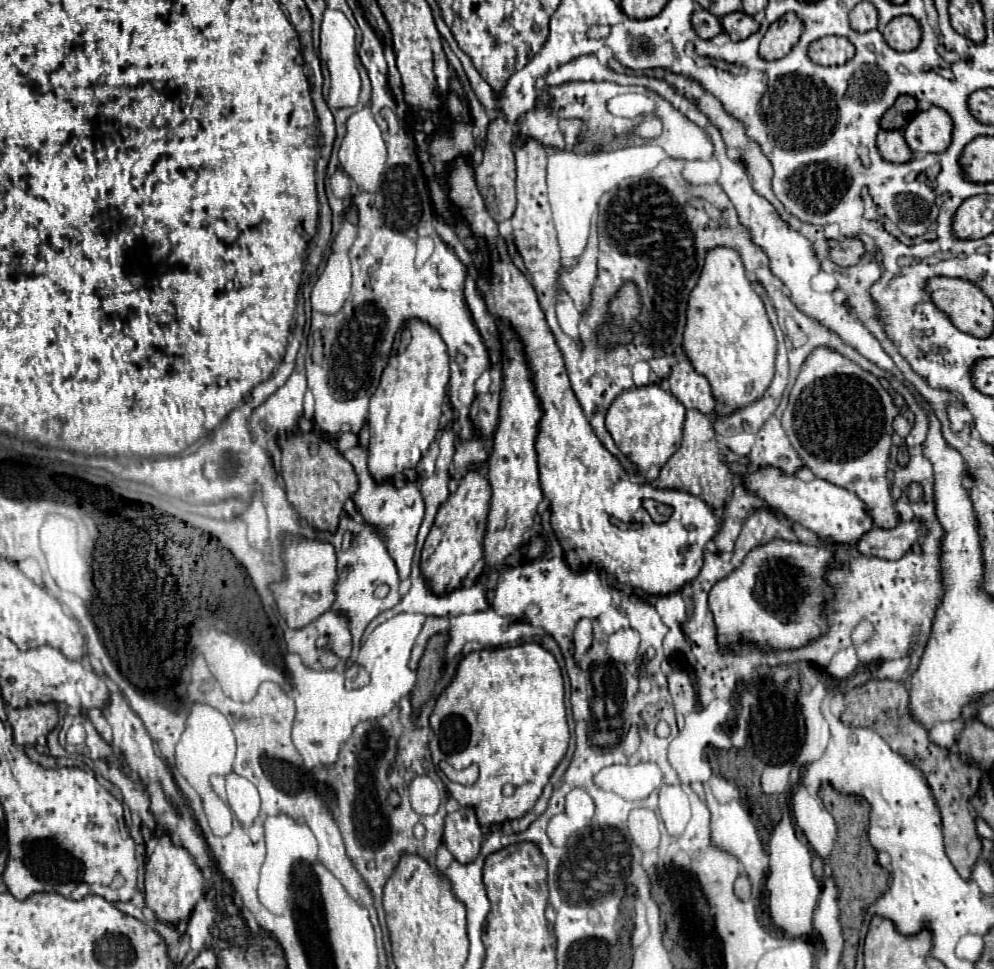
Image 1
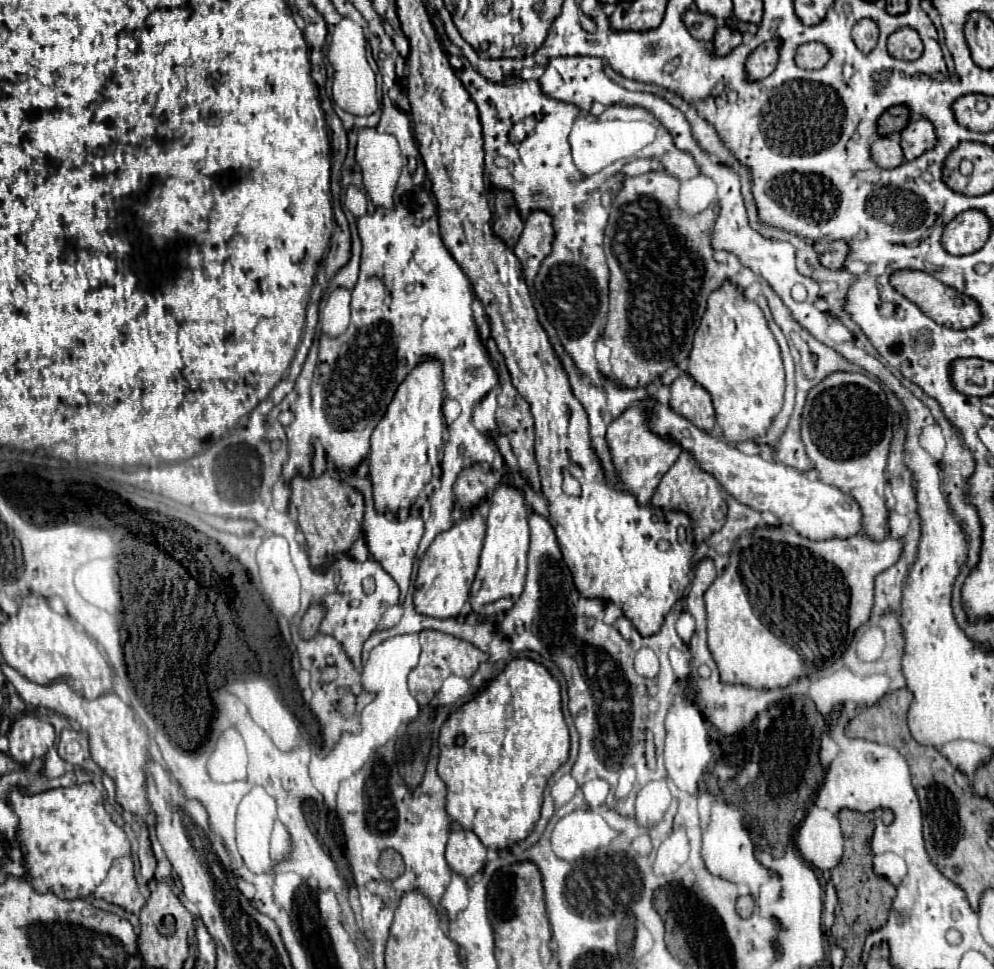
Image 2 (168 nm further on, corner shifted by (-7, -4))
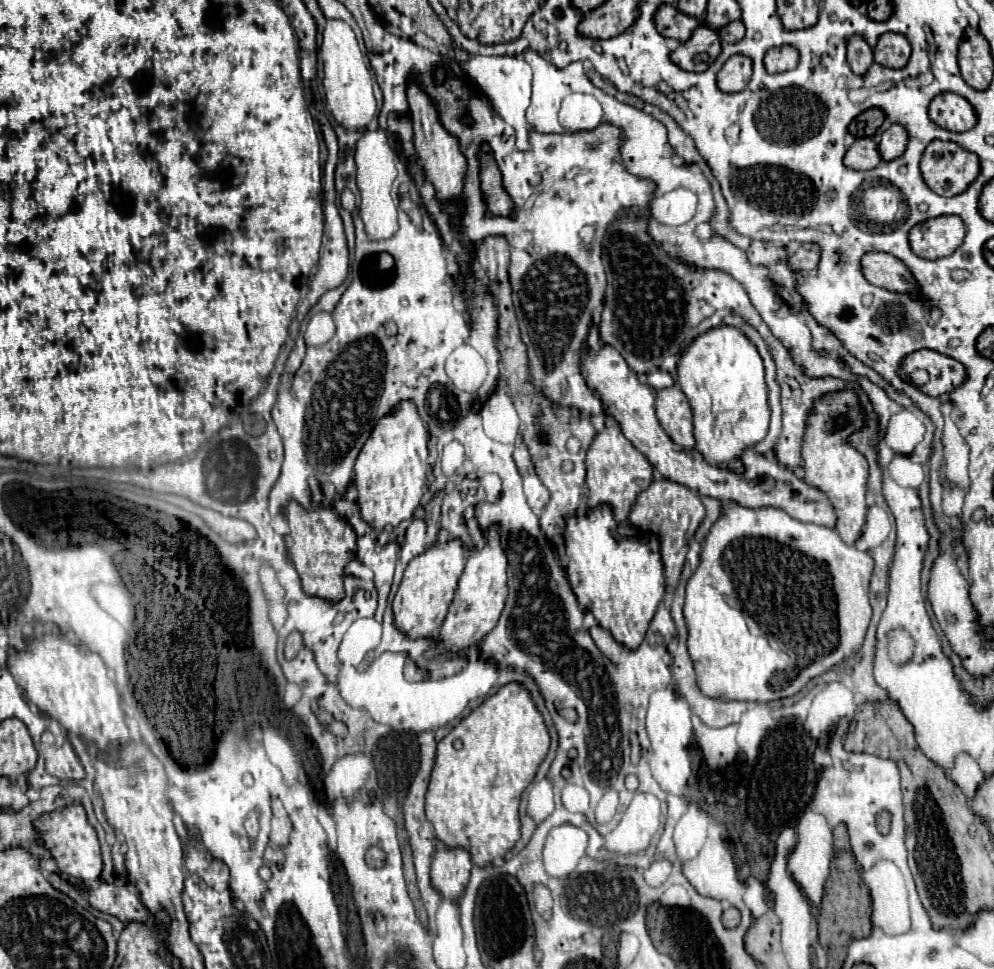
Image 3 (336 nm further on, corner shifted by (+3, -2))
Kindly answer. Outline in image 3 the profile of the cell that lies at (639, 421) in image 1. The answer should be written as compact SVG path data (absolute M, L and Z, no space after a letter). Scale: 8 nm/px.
M616 421L608 423L608 427L594 437L592 447L586 457L586 509L596 509L600 503L610 505L614 519L624 523L636 501L638 493L642 493L654 479L654 467L646 461L646 457L634 449L634 445L622 435L620 425Z

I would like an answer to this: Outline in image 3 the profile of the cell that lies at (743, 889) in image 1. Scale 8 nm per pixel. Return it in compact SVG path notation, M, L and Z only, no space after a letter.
M726 907L724 909L724 915L722 915L722 921L728 929L734 929L738 923L740 923L740 911L734 909L734 907Z

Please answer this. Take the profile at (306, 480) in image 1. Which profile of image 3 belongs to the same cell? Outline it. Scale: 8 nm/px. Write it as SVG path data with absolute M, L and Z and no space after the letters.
M296 501L286 507L290 525L290 559L300 575L302 589L306 595L322 597L326 601L344 599L344 567L356 557L356 533L334 509L318 507L304 509Z

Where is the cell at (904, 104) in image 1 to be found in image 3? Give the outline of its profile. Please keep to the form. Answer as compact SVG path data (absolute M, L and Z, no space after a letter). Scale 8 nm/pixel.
M868 109L860 113L852 123L850 123L850 135L852 137L872 137L880 125L884 123L884 113L880 109Z

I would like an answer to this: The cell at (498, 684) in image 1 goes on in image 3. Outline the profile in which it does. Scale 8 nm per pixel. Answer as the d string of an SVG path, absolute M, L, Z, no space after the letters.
M508 683L498 693L488 697L438 743L436 763L426 793L426 817L432 823L436 837L448 849L466 849L472 857L472 863L480 867L492 863L496 857L504 857L520 839L520 795L534 779L536 769L546 757L548 747L548 729L530 693L524 687L520 687L518 683Z

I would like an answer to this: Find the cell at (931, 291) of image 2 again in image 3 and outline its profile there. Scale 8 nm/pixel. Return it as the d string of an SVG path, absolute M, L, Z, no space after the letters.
M870 251L864 253L860 259L864 277L878 287L896 291L896 293L916 293L916 283L910 275L910 271L900 263L900 259L882 253L882 251Z

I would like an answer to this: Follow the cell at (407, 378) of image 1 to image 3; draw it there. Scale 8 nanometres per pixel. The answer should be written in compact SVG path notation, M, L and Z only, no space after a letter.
M412 401L400 403L392 415L386 415L380 419L380 423L376 423L354 467L354 485L358 489L360 515L370 527L398 527L402 521L410 521L414 517L426 485L428 437L428 429L424 427L424 421L420 419L416 407L412 407Z

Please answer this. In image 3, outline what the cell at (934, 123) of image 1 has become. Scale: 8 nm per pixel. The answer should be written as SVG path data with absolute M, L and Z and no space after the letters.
M890 125L884 133L882 133L882 139L878 143L878 151L880 151L880 157L884 161L892 161L896 157L900 157L906 149L906 143L908 143L908 133L902 125Z

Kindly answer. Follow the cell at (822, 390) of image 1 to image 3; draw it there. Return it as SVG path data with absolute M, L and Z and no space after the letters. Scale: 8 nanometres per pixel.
M844 389L840 393L824 395L814 413L808 419L808 429L804 435L802 459L804 459L804 481L830 499L836 513L836 531L844 543L854 545L862 533L866 523L866 481L868 481L868 463L866 459L846 443L846 437L864 425L862 407L852 389Z

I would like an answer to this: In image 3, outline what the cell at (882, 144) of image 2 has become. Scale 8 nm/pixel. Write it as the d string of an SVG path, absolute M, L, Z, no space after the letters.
M872 137L856 139L844 155L844 165L848 169L858 169L858 171L874 169L880 161L882 159L880 159L880 153L878 153L878 145L874 143Z

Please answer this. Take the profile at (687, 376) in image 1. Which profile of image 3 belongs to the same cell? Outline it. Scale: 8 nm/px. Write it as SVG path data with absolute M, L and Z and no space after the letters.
M676 385L656 393L656 417L674 443L684 449L694 447L692 409L686 395Z

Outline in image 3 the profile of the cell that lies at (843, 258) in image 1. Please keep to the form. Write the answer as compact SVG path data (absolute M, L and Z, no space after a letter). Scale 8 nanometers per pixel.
M804 243L794 255L790 255L788 265L794 271L812 271L816 269L818 261L820 261L820 247L816 243Z

